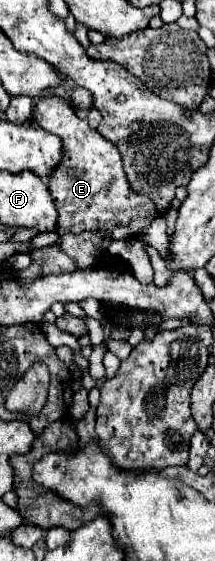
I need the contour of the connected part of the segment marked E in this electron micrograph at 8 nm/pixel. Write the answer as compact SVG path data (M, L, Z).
M44 97L34 107L34 119L42 129L62 139L62 163L52 173L48 185L58 209L60 235L68 231L102 231L112 233L114 237L124 233L126 239L132 239L158 217L150 197L138 195L134 189L130 189L116 145L92 129L88 121L78 119L70 103L66 103L62 97Z

